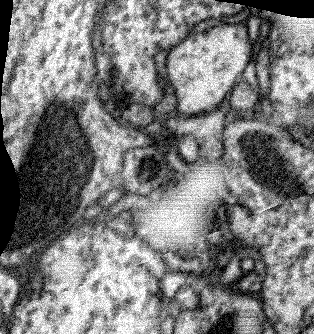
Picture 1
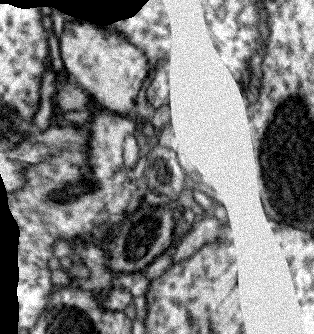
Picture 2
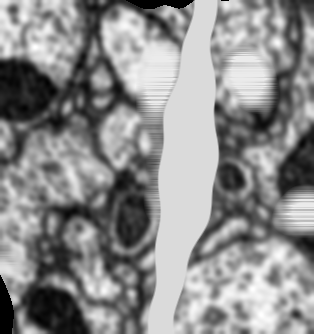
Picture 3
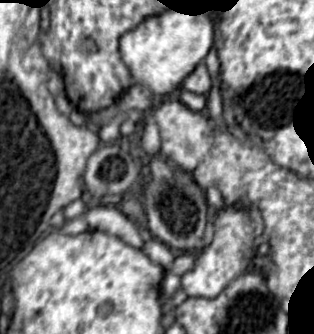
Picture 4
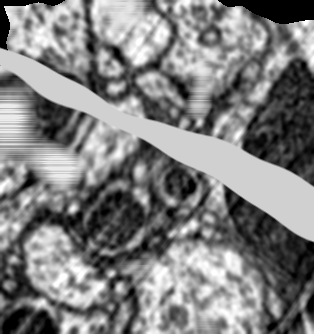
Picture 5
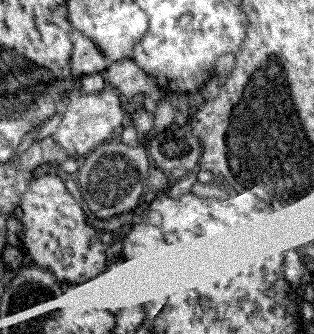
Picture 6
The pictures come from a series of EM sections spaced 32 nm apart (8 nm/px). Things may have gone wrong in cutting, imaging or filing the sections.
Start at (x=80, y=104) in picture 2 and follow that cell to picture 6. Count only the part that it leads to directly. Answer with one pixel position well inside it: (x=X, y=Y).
(x=86, y=58)

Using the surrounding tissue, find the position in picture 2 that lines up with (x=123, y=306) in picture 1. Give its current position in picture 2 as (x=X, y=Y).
(x=181, y=308)

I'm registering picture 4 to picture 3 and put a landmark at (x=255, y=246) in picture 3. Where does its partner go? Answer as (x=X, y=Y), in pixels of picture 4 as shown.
(x=79, y=241)

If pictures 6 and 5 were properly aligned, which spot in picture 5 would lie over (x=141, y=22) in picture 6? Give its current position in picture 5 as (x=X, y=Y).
(x=165, y=29)

